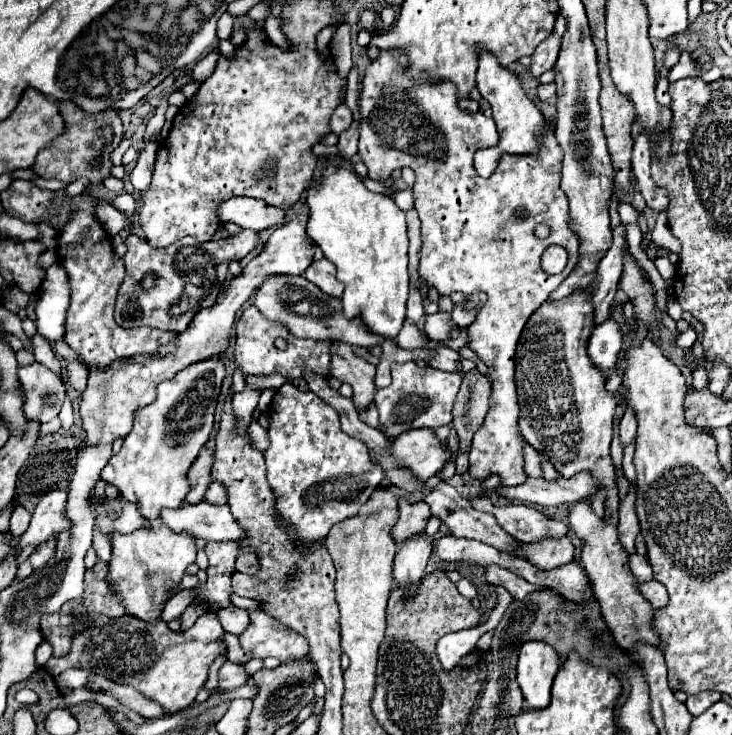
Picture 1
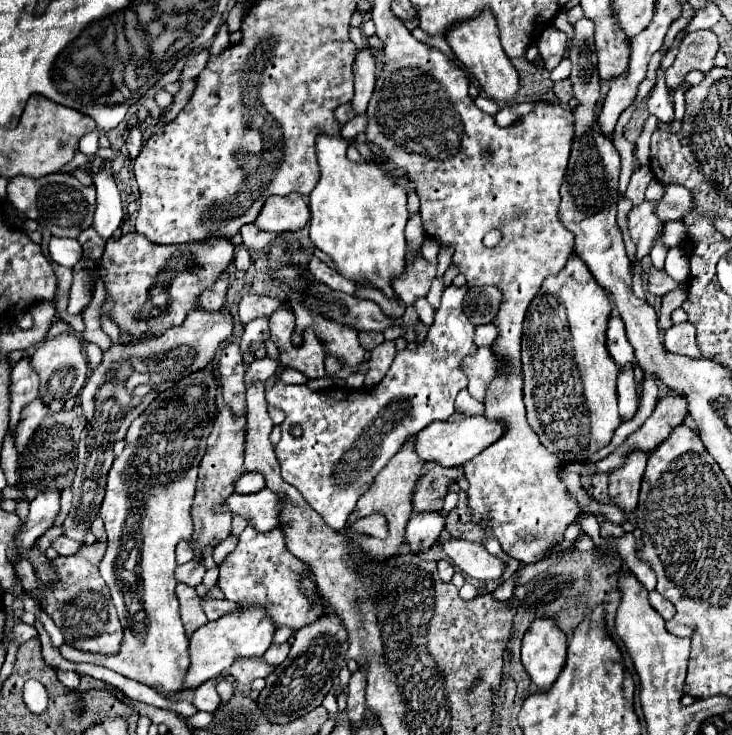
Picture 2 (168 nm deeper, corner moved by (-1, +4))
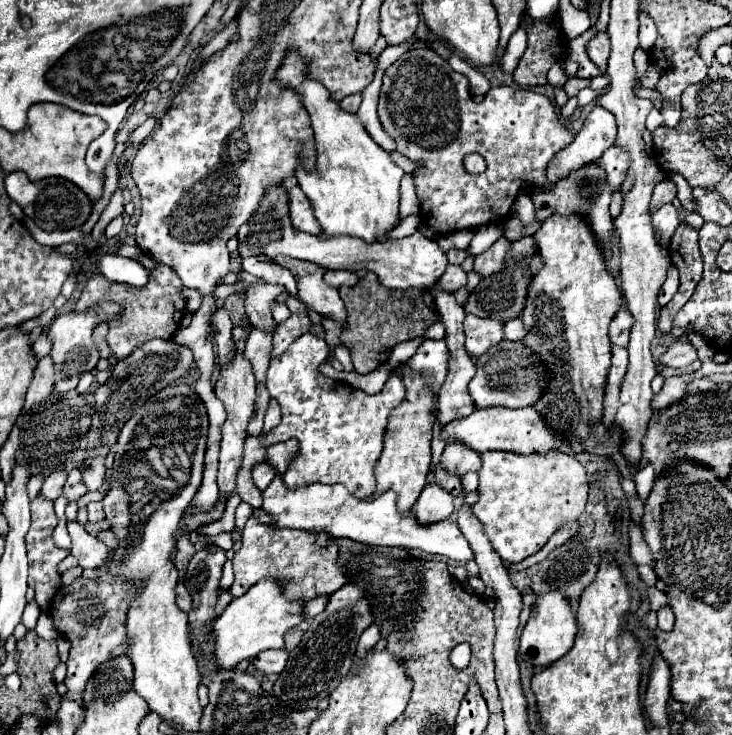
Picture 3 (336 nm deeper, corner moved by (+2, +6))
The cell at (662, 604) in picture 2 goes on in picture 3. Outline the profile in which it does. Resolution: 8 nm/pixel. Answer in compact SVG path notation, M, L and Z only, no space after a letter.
M662 606L658 612L658 628L660 630L672 630L672 624L674 624L674 612L670 606Z

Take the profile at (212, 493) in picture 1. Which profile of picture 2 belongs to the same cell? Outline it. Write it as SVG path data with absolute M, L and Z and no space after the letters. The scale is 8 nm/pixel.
M245 472L235 482L237 494L251 494L251 492L259 492L263 488L265 488L265 478L263 478L263 474L255 474L255 472Z

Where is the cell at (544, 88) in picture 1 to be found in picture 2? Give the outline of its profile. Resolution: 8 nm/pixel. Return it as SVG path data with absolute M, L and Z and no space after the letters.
M569 80L557 82L557 84L553 86L553 92L555 92L555 96L561 100L561 104L567 104L567 102L571 100L571 96L573 96L573 92L571 92L571 82L569 82Z

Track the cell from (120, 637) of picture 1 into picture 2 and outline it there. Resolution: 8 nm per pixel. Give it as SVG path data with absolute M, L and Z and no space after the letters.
M239 604L235 614L225 614L215 622L207 622L189 638L189 654L191 666L185 678L185 684L195 690L205 680L211 680L225 672L237 658L245 656L263 656L273 642L275 636L275 622L271 622L269 614L263 612L261 606L253 604Z

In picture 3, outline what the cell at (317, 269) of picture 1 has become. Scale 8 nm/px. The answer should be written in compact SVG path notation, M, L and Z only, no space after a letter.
M326 270L324 282L340 288L340 286L354 286L358 282L358 276L354 272L344 272L344 270Z

